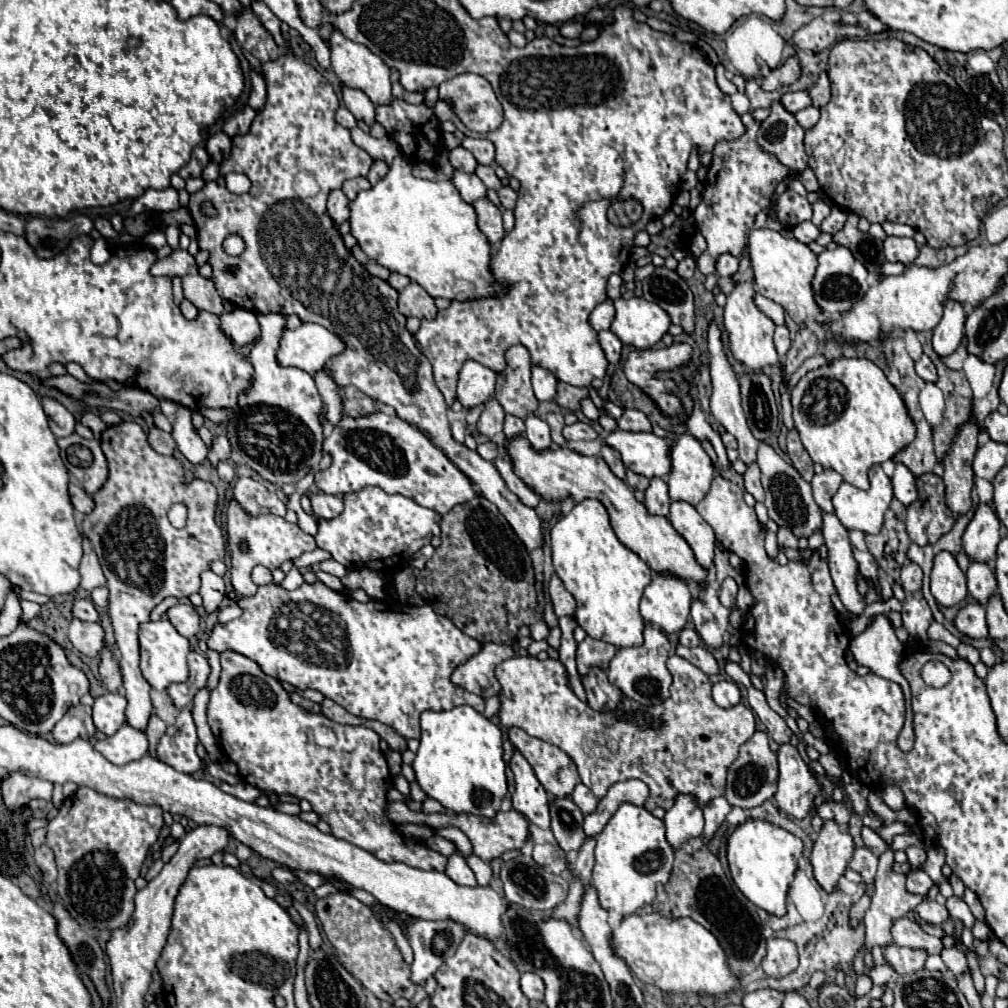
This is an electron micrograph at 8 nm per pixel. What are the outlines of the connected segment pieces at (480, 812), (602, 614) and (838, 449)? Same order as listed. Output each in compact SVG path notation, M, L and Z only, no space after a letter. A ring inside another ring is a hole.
M456 706L442 714L422 714L422 738L412 768L426 796L438 800L446 810L456 814L494 818L506 796L502 732L470 706Z
M590 498L576 502L574 508L554 524L550 536L554 570L578 604L574 614L578 626L584 628L588 636L610 642L616 648L640 646L644 620L638 604L644 588L652 580L652 570L616 538L606 508Z
M840 358L832 360L830 366L816 368L800 378L800 382L792 390L792 406L794 406L794 424L800 432L800 440L808 450L810 458L824 468L836 470L842 474L844 482L866 490L868 486L868 470L874 464L882 464L894 458L896 452L904 450L916 436L916 426L908 414L908 408L898 394L898 390L888 382L882 368L866 358Z

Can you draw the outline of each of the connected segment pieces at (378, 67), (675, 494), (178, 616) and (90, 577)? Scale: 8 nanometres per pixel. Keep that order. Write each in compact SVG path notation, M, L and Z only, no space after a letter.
M334 30L330 34L328 40L330 46L330 60L332 60L332 70L336 72L336 76L340 78L340 82L348 88L356 88L362 90L376 106L386 106L392 102L392 86L390 86L390 68L370 50L366 50L366 46L358 46L356 42L350 42L342 32Z
M668 432L668 436L672 440L672 468L666 480L670 498L682 498L684 502L696 506L706 496L706 490L710 490L710 482L714 478L714 464L700 446L698 438L690 436L688 432Z
M176 604L166 610L166 616L174 624L174 628L186 638L196 636L200 630L200 616L192 604Z
M82 536L82 548L84 548L84 556L82 556L82 562L80 562L80 576L82 576L82 582L80 586L84 590L94 590L98 586L104 586L106 584L106 578L102 574L102 568L100 568L100 562L98 562L98 556L94 554L94 548L90 544L90 540L86 536Z

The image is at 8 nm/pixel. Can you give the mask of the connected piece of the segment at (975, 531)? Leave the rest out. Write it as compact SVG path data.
M980 504L962 536L964 552L972 562L990 562L1000 542L1000 522L988 504Z

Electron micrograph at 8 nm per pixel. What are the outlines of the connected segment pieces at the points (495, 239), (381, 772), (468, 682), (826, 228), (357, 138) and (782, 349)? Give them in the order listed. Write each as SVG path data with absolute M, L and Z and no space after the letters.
M482 198L482 200L474 202L472 208L476 210L480 232L488 238L490 246L498 246L502 242L502 238L504 238L502 212L488 198Z
M222 652L220 654L222 674L218 686L210 692L208 724L216 736L222 754L238 766L240 778L272 794L290 794L304 798L312 804L312 810L330 826L334 838L352 842L354 846L370 852L382 862L402 862L422 870L444 872L448 858L440 852L430 850L422 840L402 836L398 826L386 816L386 792L394 786L386 758L378 746L380 738L366 726L344 726L328 720L324 714L312 714L290 702L288 692L276 678L266 676L256 662L242 654Z
M484 642L480 652L470 656L464 664L456 666L452 672L452 684L478 694L482 698L490 698L500 694L502 686L494 676L494 670L500 662L508 660L514 656L512 646L508 644L494 644L494 642Z
M838 206L832 208L830 216L820 224L820 232L826 232L826 234L836 234L846 222L846 212L838 210Z
M358 126L350 130L352 132L352 140L356 146L360 146L362 150L366 150L372 158L382 158L386 164L390 164L398 154L400 154L400 148L398 144L392 140L392 138L384 138L384 140L376 140L372 138L370 134L362 132Z
M776 326L774 346L776 346L776 352L778 352L780 356L784 356L784 354L790 350L790 336L788 336L788 328L786 328L786 326Z

